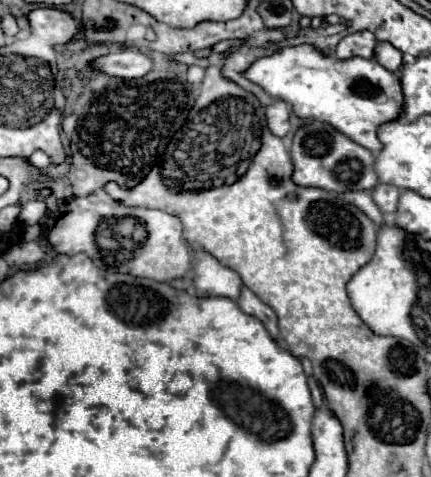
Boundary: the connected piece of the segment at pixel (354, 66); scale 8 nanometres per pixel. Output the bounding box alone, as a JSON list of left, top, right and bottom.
[245,44,403,152]

